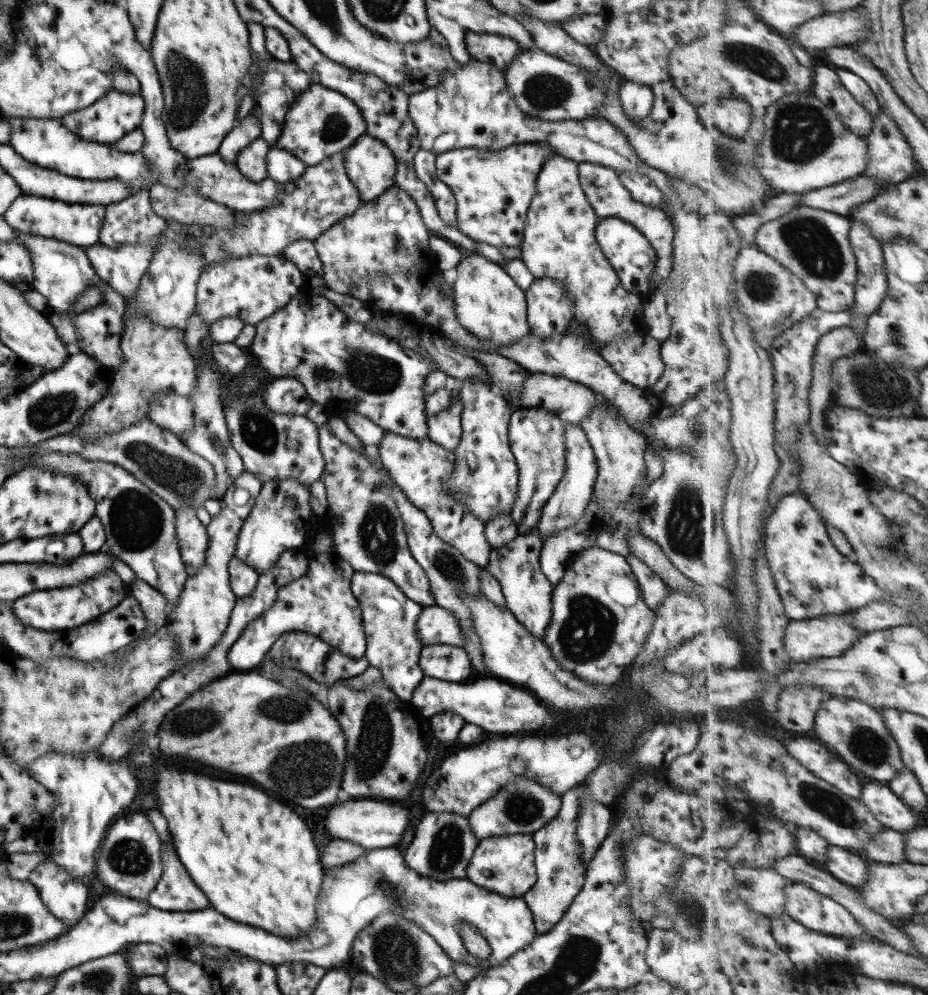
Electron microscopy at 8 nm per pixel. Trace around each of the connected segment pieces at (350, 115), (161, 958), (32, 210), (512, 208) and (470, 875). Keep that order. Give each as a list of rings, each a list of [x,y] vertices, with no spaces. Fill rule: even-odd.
[[[315,83],[302,92],[286,114],[284,130],[276,142],[276,147],[290,151],[307,165],[314,166],[324,158],[347,149],[354,141],[366,135],[366,119],[360,107],[337,90],[330,90]]]
[[[137,943],[126,953],[127,966],[134,977],[163,976],[168,951],[158,944]]]
[[[23,193],[7,208],[3,216],[12,228],[22,233],[58,239],[86,249],[101,243],[99,232],[104,224],[105,208],[104,204],[72,204]]]
[[[522,143],[492,151],[456,148],[436,154],[438,178],[450,187],[457,202],[458,230],[496,248],[520,248],[536,179],[546,159],[556,153],[542,143]]]
[[[516,833],[480,839],[466,867],[466,876],[474,884],[492,893],[509,898],[521,898],[537,881],[534,850],[532,833]]]

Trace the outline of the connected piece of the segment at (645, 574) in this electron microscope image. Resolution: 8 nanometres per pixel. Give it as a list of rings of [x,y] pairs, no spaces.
[[[628,554],[625,558],[636,575],[644,602],[650,609],[656,612],[658,605],[668,595],[668,586],[652,569],[644,565],[644,562],[641,562],[638,558],[631,554]]]

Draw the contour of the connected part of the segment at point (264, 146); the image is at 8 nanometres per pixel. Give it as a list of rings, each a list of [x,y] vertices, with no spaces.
[[[262,137],[256,138],[238,154],[235,166],[248,180],[260,182],[268,179],[266,160],[270,148],[270,144]]]

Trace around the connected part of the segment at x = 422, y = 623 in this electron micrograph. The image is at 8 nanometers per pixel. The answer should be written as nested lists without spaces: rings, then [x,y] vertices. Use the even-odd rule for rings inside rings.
[[[436,606],[424,607],[416,622],[416,635],[423,645],[450,644],[464,649],[464,635],[452,611]]]

